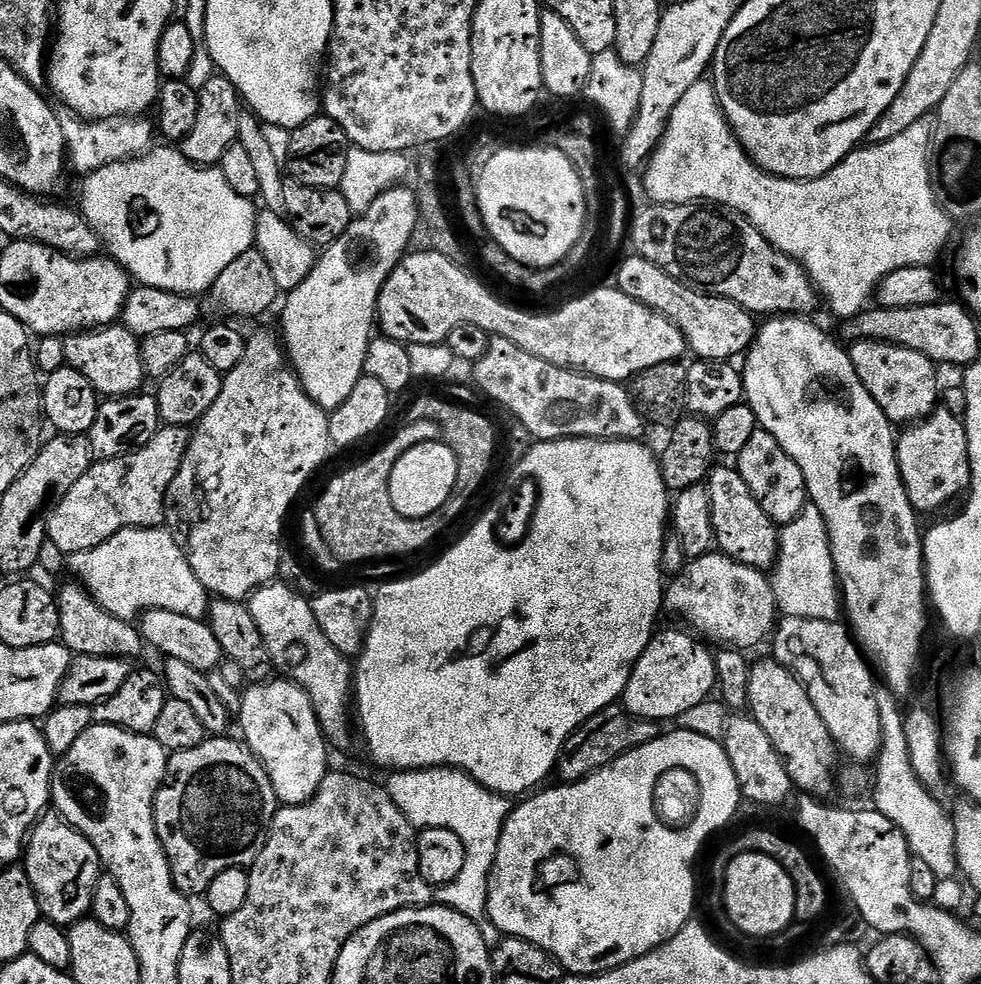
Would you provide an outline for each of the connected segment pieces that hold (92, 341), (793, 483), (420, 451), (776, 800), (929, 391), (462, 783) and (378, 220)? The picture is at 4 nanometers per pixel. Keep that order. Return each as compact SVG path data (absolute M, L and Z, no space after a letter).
M109 326L99 330L85 330L69 335L64 340L67 367L78 370L90 382L90 386L101 397L111 398L113 396L130 396L145 387L146 373L144 370L144 359L140 353L140 340L125 326Z
M758 430L750 437L750 442L743 446L739 455L735 457L734 467L742 474L742 482L750 486L750 494L758 498L758 506L766 510L766 514L777 526L794 522L798 514L809 503L806 482L802 478L802 470L782 446L769 432Z
M440 440L419 444L398 458L390 474L390 502L394 502L394 510L406 518L426 518L447 503L457 478L458 462L448 444Z
M751 714L729 715L722 743L726 750L726 758L730 758L730 766L734 766L740 795L745 801L753 800L756 804L780 804L794 792L794 785L784 765L784 759L774 750L770 734L766 734L766 730L758 726L758 722Z
M859 340L851 345L850 355L862 386L870 390L870 398L878 402L882 414L893 425L907 426L925 420L942 400L942 383L936 377L937 365L930 358L918 354L918 350L906 350L878 340Z
M419 768L417 772L396 770L389 776L392 777L386 780L386 787L390 798L394 798L398 810L406 814L411 824L449 828L462 838L462 846L466 846L466 862L461 873L454 882L437 887L435 899L445 908L458 910L466 918L479 922L485 940L499 941L502 934L488 919L488 883L510 811L509 797L492 792L458 768Z
M404 187L388 188L374 199L368 210L353 219L342 238L327 245L319 253L315 269L308 275L306 282L287 293L285 300L288 301L284 304L284 336L282 335L286 355L306 394L322 409L331 410L342 406L342 402L350 398L354 386L358 386L360 377L364 375L366 350L368 343L374 338L374 329L378 324L376 307L382 286L409 251L408 243L411 242L416 227L421 227L420 201L411 187Z

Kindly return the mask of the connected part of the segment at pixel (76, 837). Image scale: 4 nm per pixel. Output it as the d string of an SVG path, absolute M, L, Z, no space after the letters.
M45 814L36 821L22 857L22 867L28 875L30 886L40 897L41 913L53 924L71 926L91 913L96 887L102 875L100 855L91 842L63 816Z

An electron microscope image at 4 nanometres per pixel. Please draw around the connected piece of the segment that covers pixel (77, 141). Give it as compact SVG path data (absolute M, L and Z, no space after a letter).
M75 114L60 116L60 125L64 134L64 147L66 160L80 171L87 174L98 170L102 166L110 166L114 162L133 160L136 156L143 156L145 152L151 152L158 132L143 115L118 116L115 120L85 120Z

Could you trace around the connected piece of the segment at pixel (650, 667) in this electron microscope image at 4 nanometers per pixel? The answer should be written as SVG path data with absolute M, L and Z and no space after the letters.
M680 628L657 631L642 658L638 658L622 697L622 706L630 714L643 720L675 721L717 691L713 649L691 631Z

